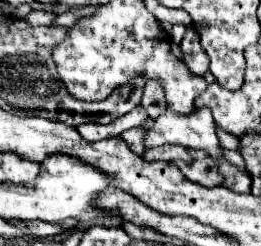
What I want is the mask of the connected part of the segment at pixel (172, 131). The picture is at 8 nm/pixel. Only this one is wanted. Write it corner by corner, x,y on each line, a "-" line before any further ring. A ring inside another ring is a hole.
205,109
191,115
173,115
173,111
163,111
163,115
155,119
155,125
145,131
143,145
157,147
165,143
205,149
213,159
223,159
221,145
215,135
213,115
209,115

